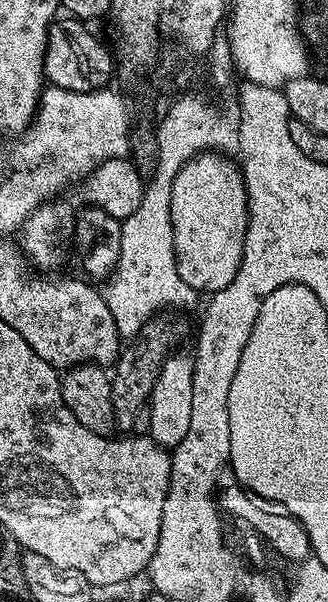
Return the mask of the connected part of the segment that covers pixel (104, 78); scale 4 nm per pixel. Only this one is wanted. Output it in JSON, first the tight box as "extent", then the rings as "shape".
{"extent":[45,16,115,92],"shape":[[[65,16],[49,28],[45,45],[45,80],[49,86],[58,86],[71,92],[104,90],[115,78],[115,54],[88,30],[84,21]]]}

